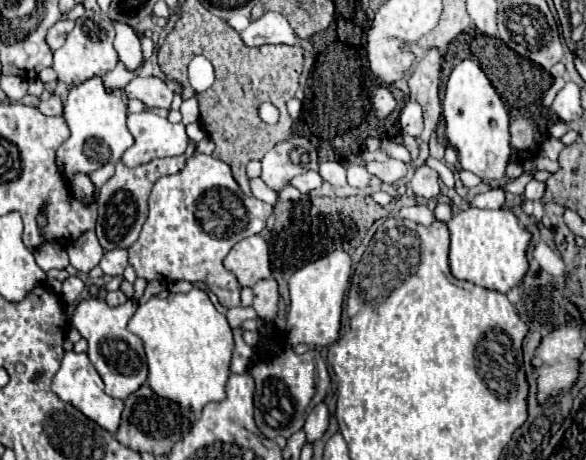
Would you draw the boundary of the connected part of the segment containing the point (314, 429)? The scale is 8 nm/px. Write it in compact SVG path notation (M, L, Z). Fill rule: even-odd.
M318 404L310 412L310 416L306 418L306 424L304 424L304 432L306 432L308 442L322 438L326 428L328 428L328 408L326 408L326 404Z

